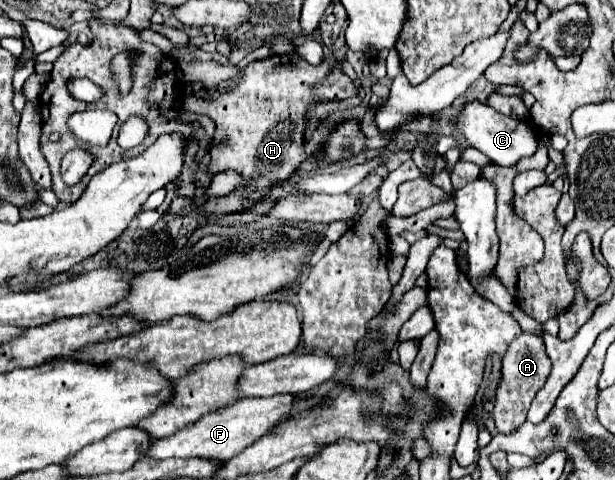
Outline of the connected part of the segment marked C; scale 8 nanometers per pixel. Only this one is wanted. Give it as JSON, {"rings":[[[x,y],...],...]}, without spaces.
{"rings":[[[466,100],[462,110],[458,112],[458,116],[454,118],[452,128],[456,130],[456,134],[460,138],[464,138],[468,142],[468,146],[480,150],[498,166],[516,164],[520,158],[532,156],[536,152],[536,146],[538,146],[536,130],[532,128],[532,124],[504,116],[502,112],[490,108],[488,104],[484,104],[480,100]]]}

